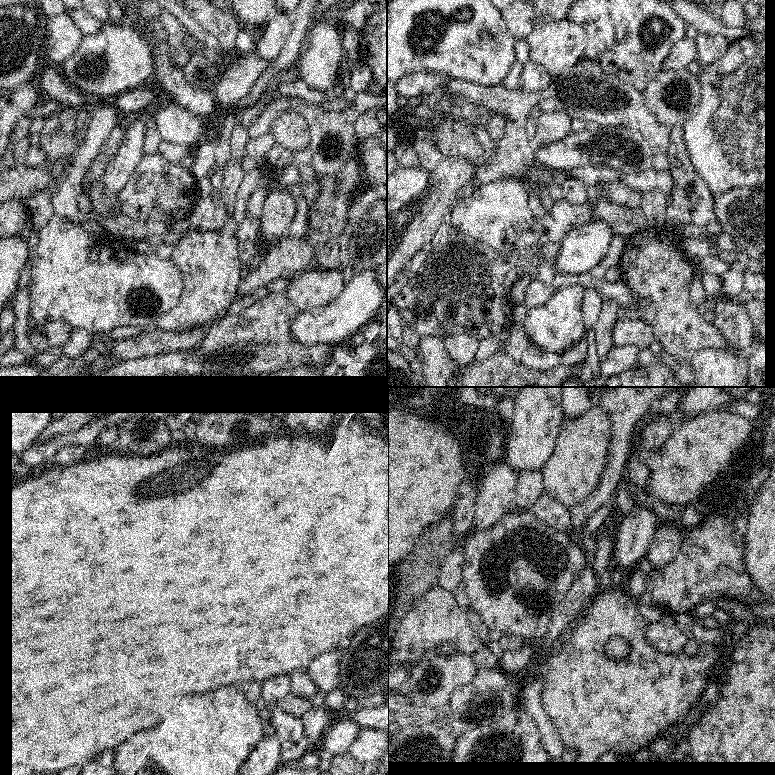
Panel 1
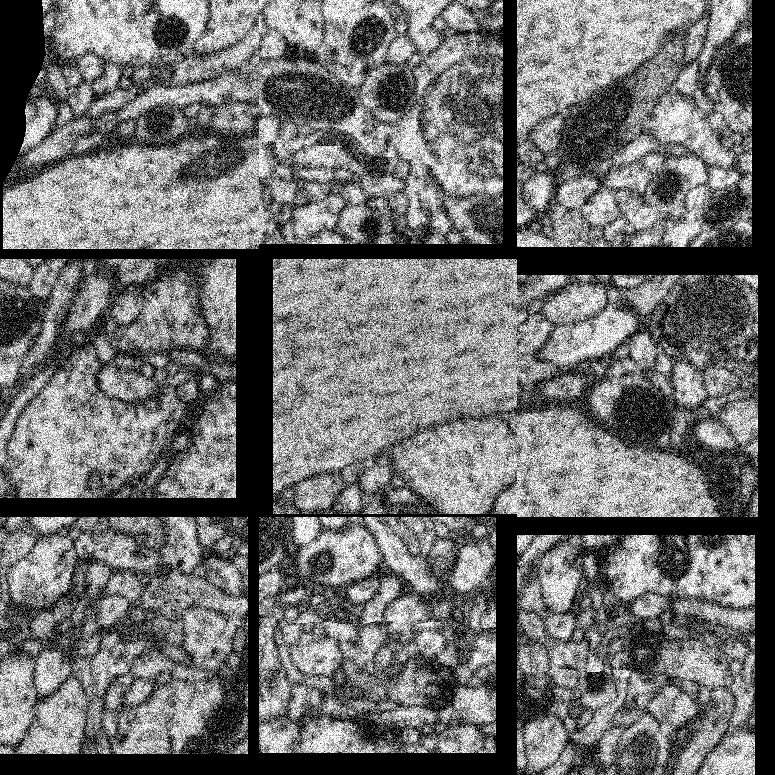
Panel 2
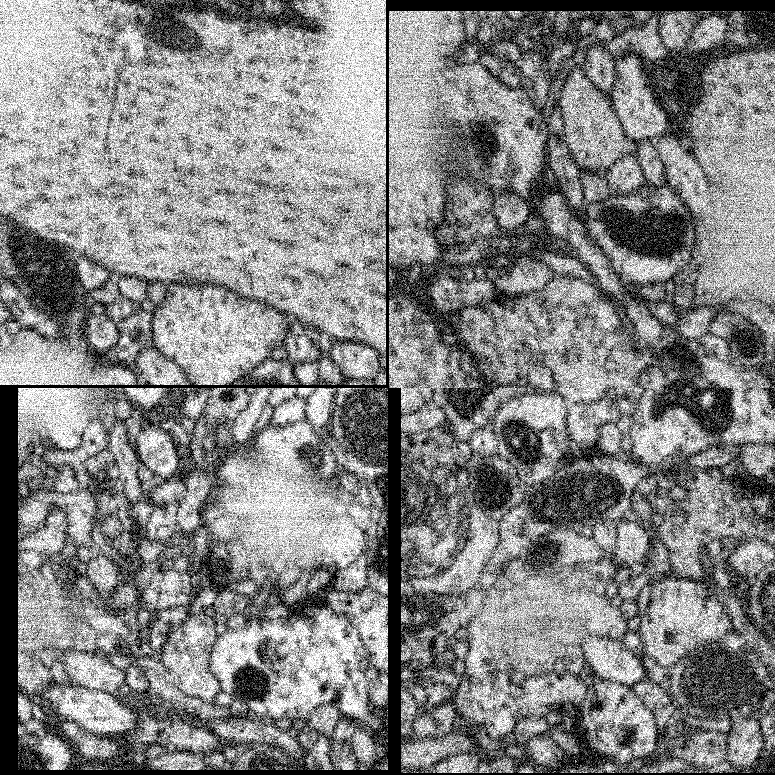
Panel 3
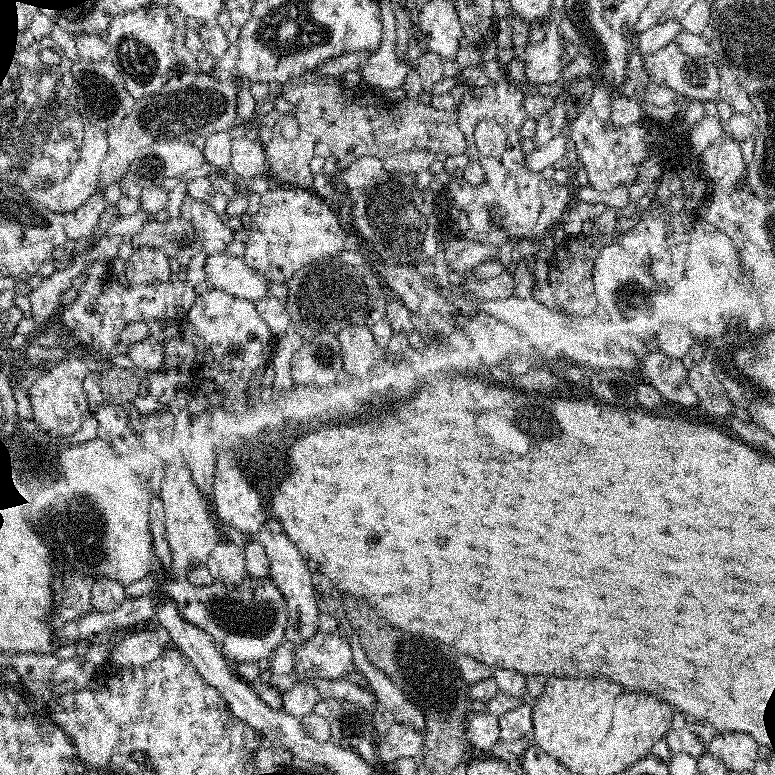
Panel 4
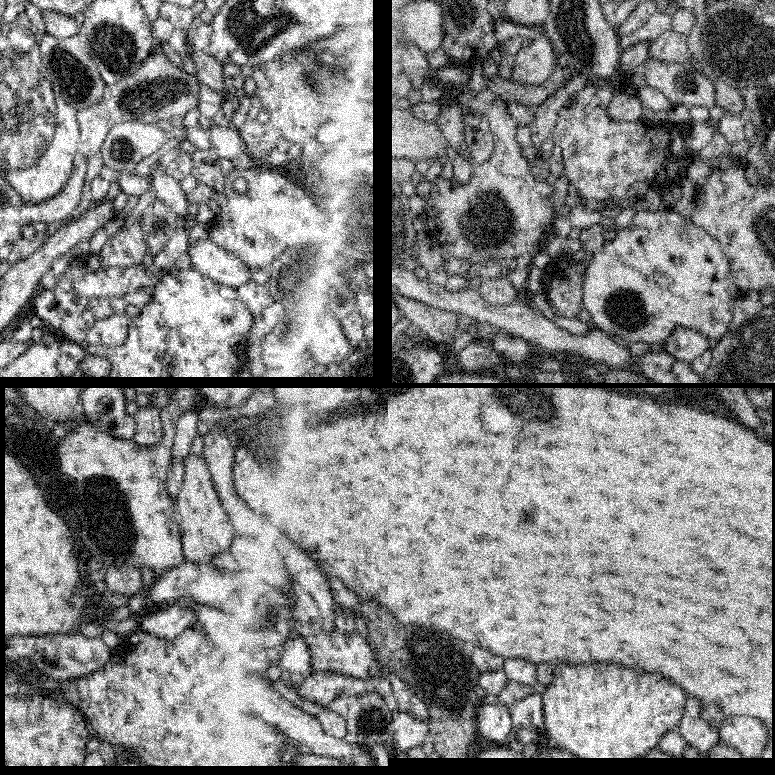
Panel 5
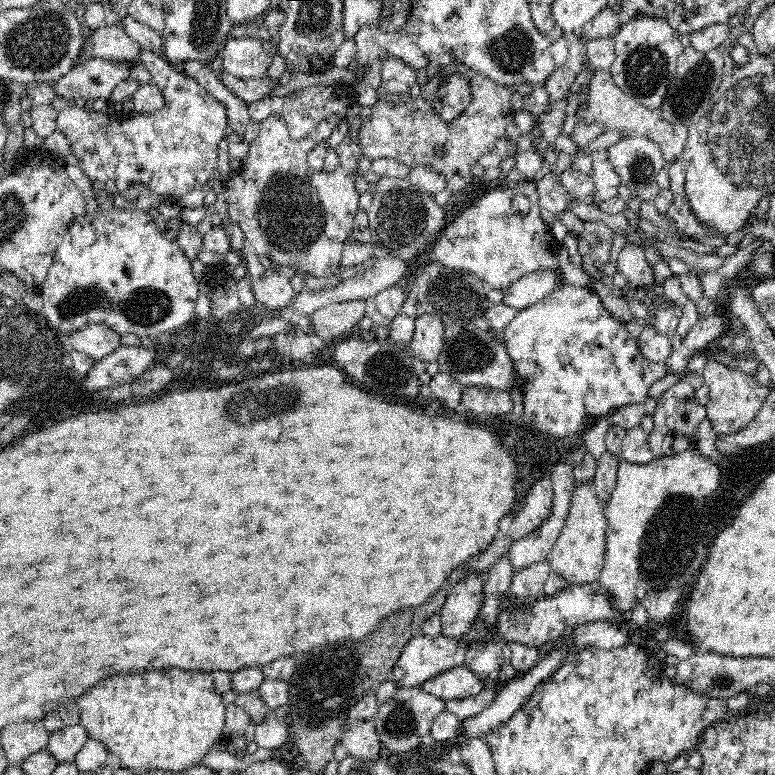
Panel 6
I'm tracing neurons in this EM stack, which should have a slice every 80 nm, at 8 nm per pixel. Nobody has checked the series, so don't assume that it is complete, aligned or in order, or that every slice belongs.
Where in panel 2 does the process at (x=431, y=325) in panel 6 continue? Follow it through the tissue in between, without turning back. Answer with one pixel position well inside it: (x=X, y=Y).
(x=688, y=381)

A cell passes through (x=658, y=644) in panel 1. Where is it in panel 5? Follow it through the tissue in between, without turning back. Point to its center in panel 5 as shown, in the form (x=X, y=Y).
(x=166, y=624)

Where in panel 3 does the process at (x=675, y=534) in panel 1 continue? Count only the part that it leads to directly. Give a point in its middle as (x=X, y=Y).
(x=509, y=212)

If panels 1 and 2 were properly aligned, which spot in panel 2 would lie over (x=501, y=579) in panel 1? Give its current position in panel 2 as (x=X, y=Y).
(x=739, y=81)

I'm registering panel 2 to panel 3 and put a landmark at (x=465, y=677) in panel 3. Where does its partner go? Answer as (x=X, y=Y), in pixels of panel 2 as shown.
(x=195, y=530)

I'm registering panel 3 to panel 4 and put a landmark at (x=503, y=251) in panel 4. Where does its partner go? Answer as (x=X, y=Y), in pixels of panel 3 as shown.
(x=121, y=636)

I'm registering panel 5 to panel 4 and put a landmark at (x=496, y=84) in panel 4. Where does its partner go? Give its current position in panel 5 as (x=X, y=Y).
(x=487, y=91)

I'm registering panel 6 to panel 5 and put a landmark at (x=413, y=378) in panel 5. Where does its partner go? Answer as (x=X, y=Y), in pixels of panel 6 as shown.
(x=364, y=374)

